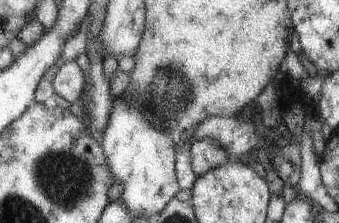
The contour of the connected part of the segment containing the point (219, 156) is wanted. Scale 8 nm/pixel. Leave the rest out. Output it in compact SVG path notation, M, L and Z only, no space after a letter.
M208 137L190 140L191 166L196 176L226 161L227 152L214 140Z

